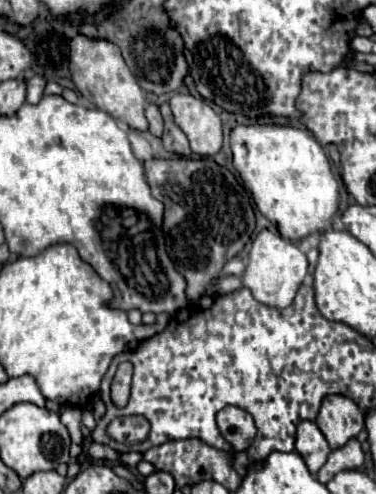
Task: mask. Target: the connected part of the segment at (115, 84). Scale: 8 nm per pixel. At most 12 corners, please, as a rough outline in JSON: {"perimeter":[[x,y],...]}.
{"perimeter":[[75,35],[69,71],[97,109],[147,131],[145,93],[107,39]]}

